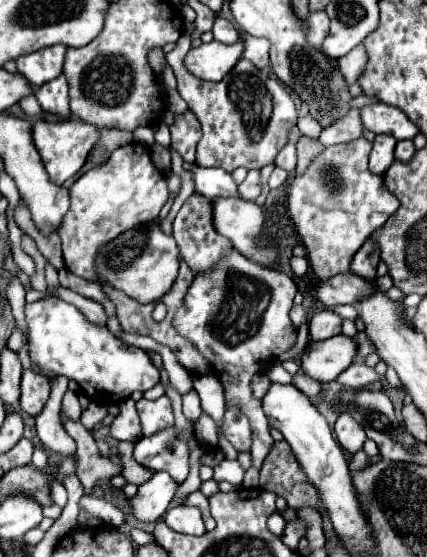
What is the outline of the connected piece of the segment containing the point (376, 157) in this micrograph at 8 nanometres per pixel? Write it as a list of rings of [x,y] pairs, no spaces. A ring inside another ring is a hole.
[[[386,134],[376,136],[372,154],[370,154],[370,172],[372,174],[382,176],[390,168],[390,164],[394,162],[394,146],[396,146],[396,140],[392,136],[386,136]]]

